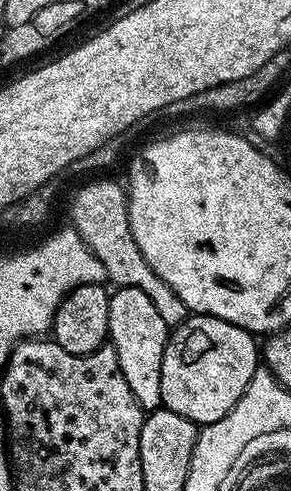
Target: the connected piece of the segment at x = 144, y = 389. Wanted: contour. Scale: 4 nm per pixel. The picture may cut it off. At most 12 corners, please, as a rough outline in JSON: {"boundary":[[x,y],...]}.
{"boundary":[[135,287],[109,298],[119,371],[141,408],[162,408],[170,326]]}

